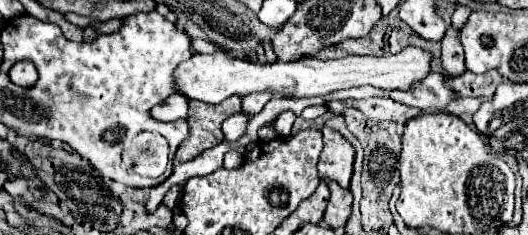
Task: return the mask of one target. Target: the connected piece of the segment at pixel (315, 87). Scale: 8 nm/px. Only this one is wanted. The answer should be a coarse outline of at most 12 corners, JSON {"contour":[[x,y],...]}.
{"contour":[[193,54],[179,92],[219,104],[271,90],[283,98],[373,86],[409,90],[433,54],[299,58],[253,64]]}

